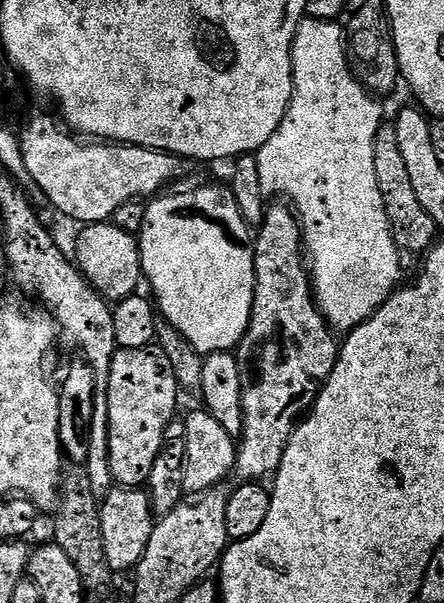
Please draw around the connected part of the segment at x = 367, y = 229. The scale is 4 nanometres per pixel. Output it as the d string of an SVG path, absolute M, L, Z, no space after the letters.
M305 18L300 21L296 37L292 43L292 101L286 110L286 118L282 118L278 130L274 130L274 134L270 134L270 142L266 142L266 146L262 146L260 151L255 153L255 158L264 193L285 192L289 196L287 199L299 219L300 231L304 234L306 256L310 261L312 290L320 313L324 315L324 319L332 325L337 333L347 334L362 322L369 320L391 298L393 292L401 287L400 275L402 275L402 269L400 267L400 250L394 242L394 234L390 230L390 218L386 214L386 206L382 202L382 190L378 190L378 174L374 174L374 138L385 119L384 108L380 105L383 103L373 93L369 92L352 72L352 65L348 62L346 32L341 25L340 28L338 25L339 23L336 20Z

